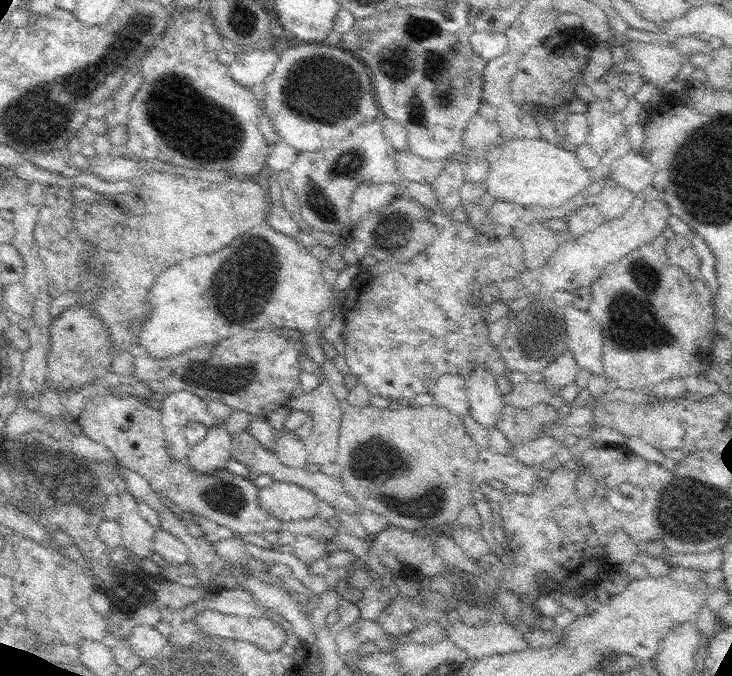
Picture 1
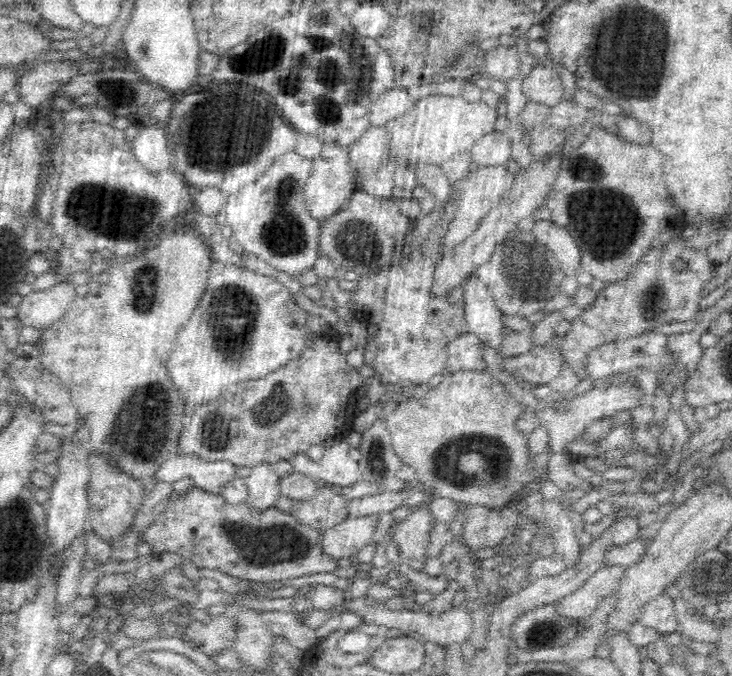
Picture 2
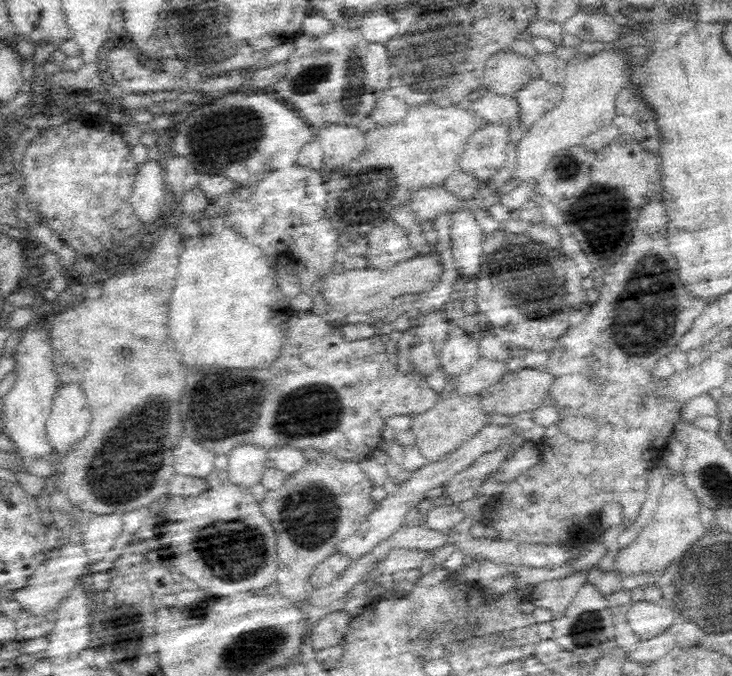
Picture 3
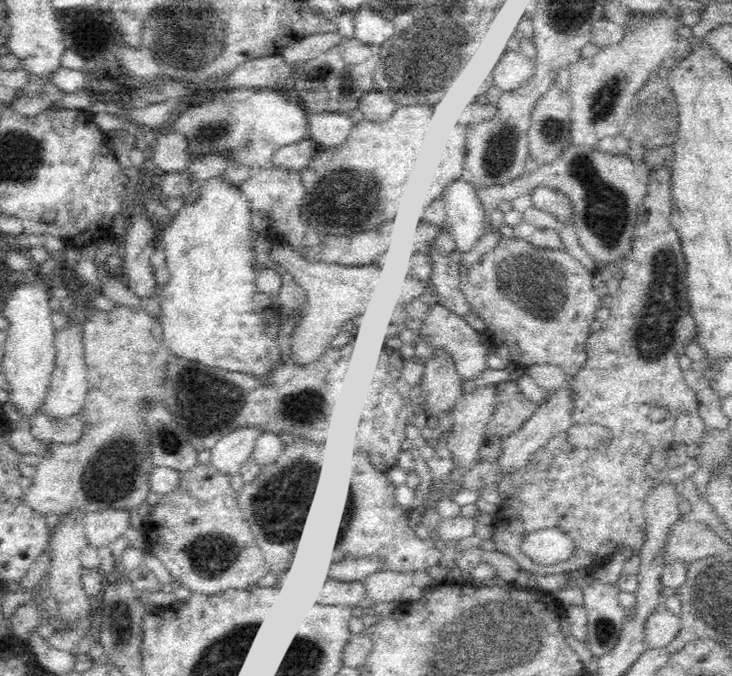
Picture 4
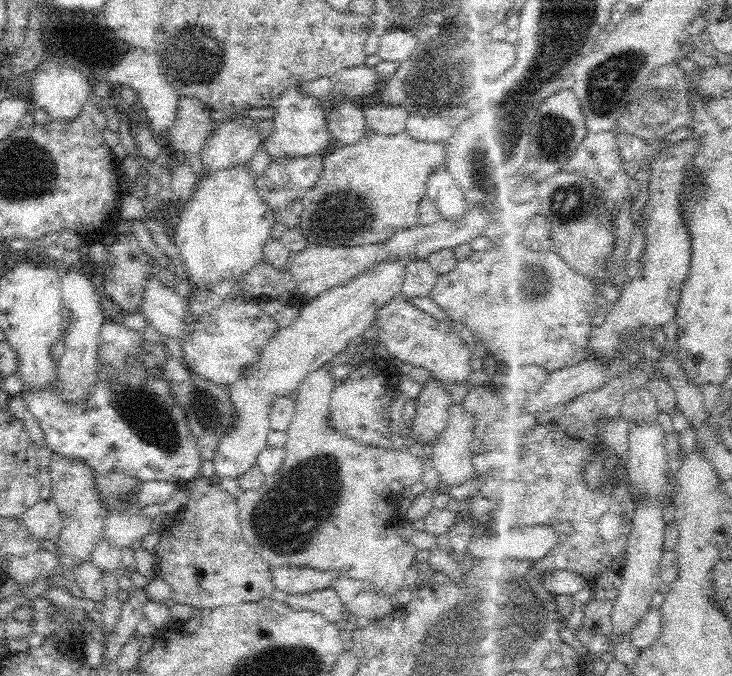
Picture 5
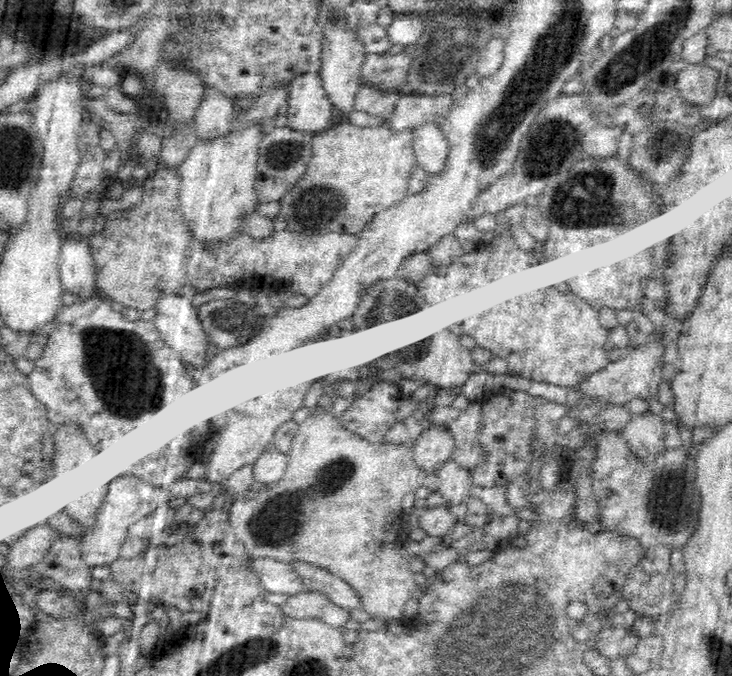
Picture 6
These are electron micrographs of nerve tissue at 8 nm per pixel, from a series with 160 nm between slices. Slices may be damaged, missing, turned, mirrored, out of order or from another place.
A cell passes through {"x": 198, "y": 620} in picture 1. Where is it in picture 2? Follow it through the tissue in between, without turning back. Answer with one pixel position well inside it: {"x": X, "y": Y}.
{"x": 403, "y": 655}

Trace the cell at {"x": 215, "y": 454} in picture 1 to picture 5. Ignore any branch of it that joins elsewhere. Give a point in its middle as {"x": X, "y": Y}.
{"x": 330, "y": 323}

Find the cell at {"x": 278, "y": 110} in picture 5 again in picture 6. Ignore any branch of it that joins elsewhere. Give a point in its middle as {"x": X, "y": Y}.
{"x": 310, "y": 111}

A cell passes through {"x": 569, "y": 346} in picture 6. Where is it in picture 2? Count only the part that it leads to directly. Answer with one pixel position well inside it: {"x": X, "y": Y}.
{"x": 522, "y": 275}

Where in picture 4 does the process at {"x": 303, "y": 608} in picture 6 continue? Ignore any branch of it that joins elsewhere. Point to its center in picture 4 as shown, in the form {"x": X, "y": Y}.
{"x": 335, "y": 592}

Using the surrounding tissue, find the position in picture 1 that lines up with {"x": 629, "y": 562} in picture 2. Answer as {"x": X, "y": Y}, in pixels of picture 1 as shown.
{"x": 517, "y": 649}

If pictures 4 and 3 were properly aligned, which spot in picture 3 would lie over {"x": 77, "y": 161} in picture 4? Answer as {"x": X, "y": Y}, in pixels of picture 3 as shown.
{"x": 86, "y": 165}

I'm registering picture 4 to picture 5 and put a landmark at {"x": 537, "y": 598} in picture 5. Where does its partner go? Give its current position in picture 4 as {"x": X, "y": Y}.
{"x": 551, "y": 610}

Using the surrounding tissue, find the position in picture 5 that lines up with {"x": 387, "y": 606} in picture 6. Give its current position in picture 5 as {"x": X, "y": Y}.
{"x": 386, "y": 609}

